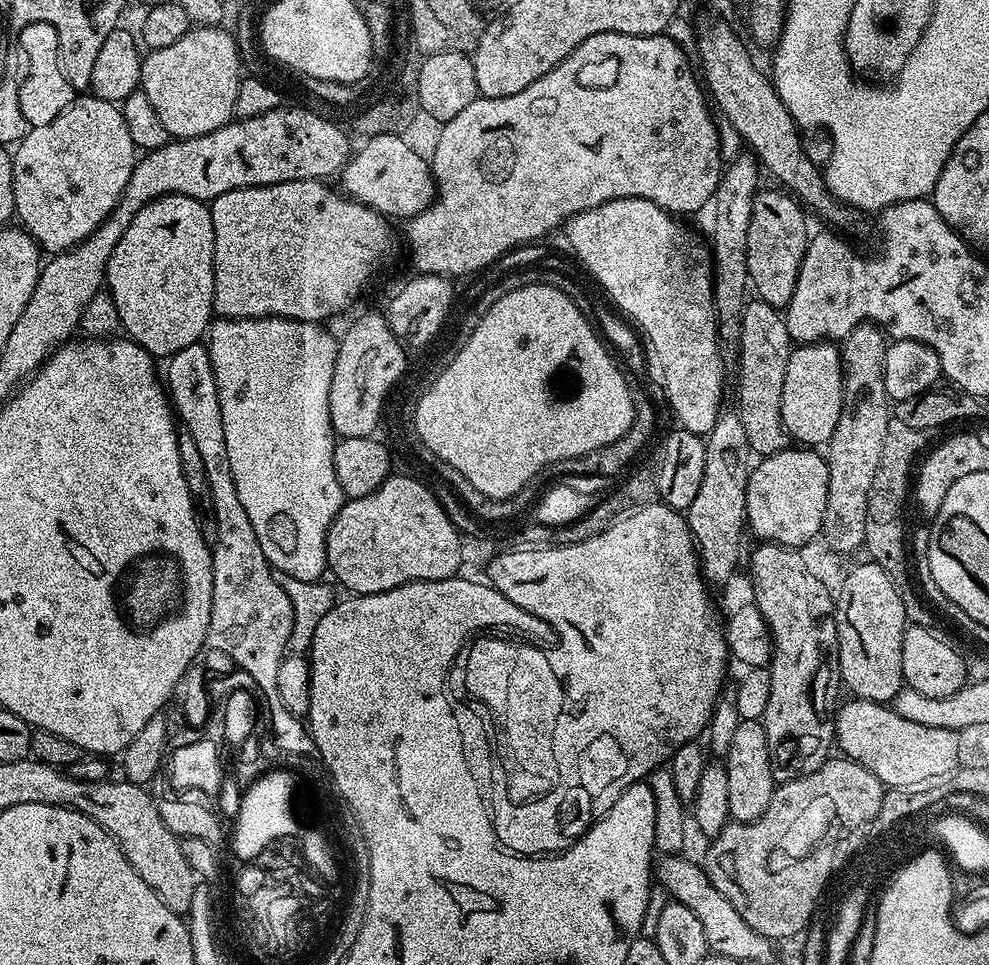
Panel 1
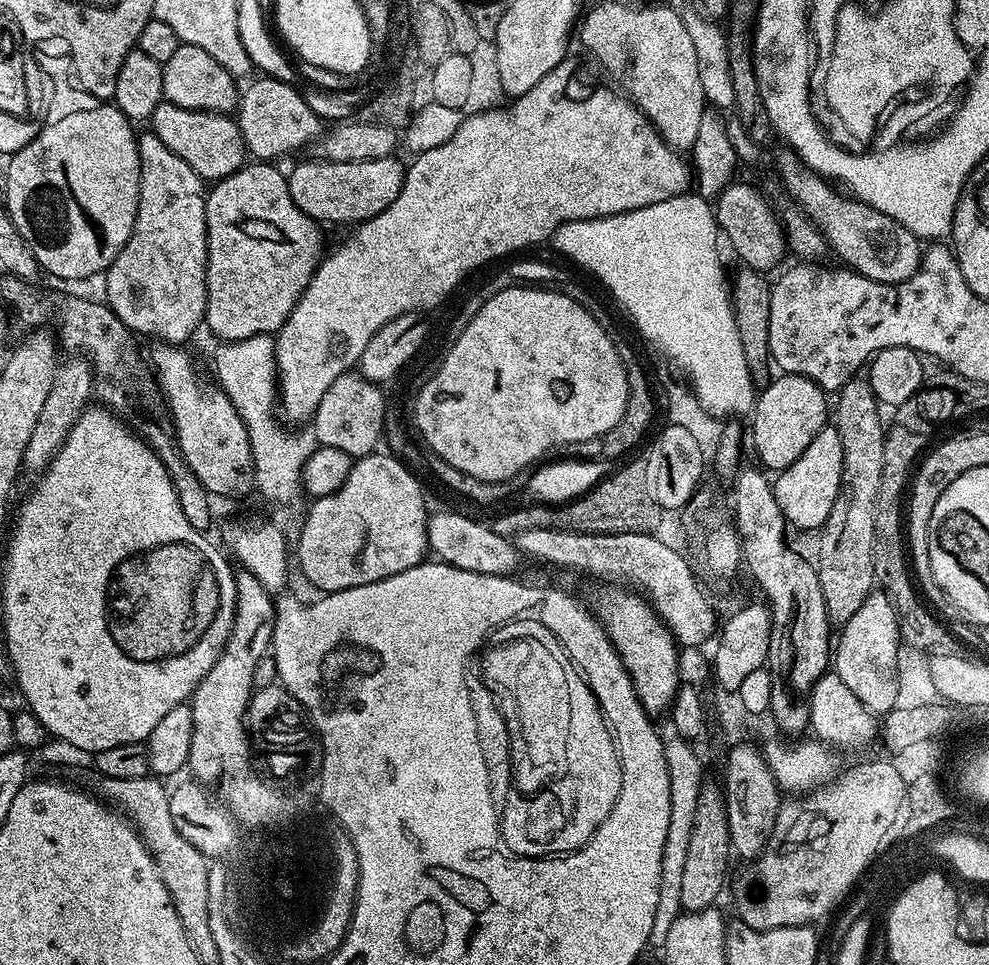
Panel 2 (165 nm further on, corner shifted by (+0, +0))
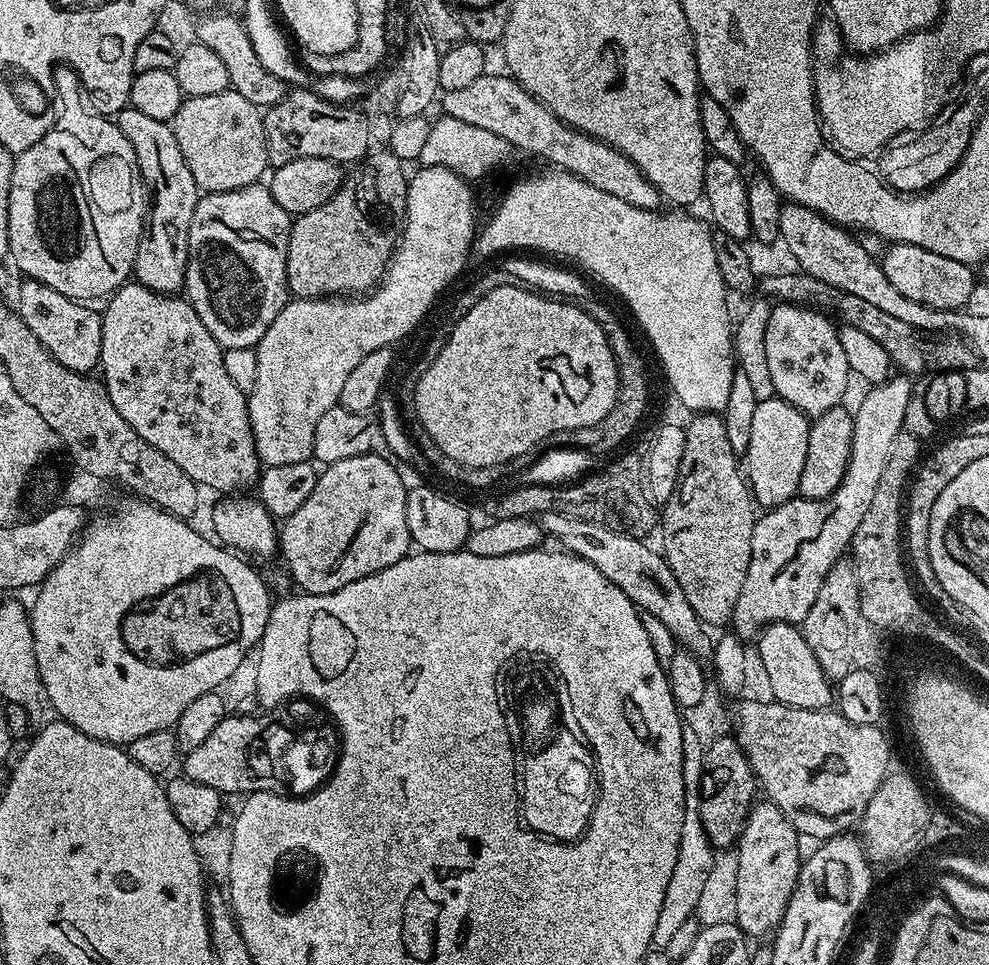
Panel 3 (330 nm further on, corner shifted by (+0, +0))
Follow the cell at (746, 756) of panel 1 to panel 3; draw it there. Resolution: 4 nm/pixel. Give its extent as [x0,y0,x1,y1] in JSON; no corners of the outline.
[734,798,802,937]

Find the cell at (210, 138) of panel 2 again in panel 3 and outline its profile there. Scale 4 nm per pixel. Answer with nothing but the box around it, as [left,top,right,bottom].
[170,90,269,193]

